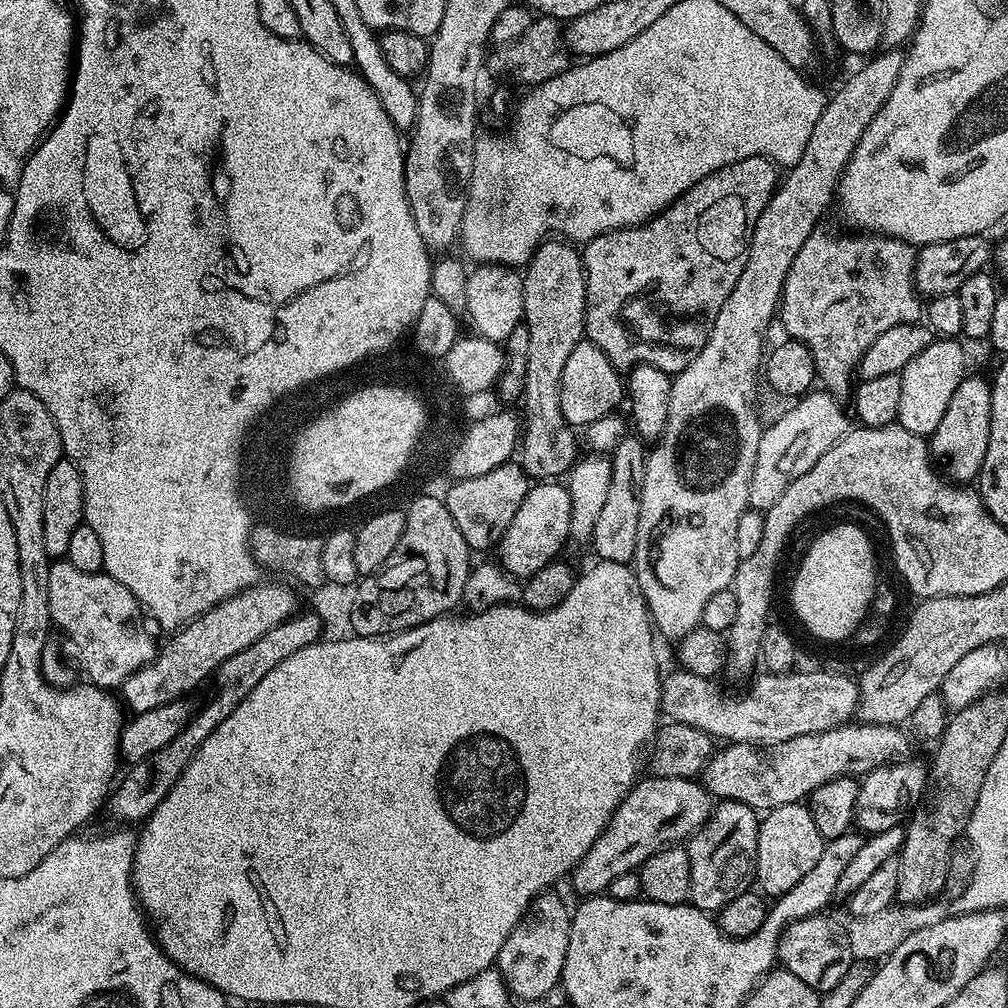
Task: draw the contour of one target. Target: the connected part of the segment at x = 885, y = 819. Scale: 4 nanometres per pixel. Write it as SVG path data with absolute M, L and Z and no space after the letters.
M905 758L894 764L875 768L860 780L855 827L861 833L871 834L899 828L916 811L928 790L929 769L920 760Z

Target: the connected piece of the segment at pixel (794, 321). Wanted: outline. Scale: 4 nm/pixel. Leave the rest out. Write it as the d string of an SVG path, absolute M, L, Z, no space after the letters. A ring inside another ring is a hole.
M817 230L810 234L810 238L806 238L802 250L798 250L798 258L794 258L784 280L784 292L780 295L778 309L779 323L784 323L784 328L788 331L785 333L810 350L823 391L837 398L853 395L854 377L857 375L862 354L870 350L870 345L885 330L899 324L917 323L922 316L922 297L916 291L917 249L905 240L893 236L848 235L852 236L839 236L836 232Z

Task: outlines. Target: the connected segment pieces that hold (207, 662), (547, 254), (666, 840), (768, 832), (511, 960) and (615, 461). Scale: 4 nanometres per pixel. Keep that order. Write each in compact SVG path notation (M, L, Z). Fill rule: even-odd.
M257 582L251 588L242 589L184 627L175 629L165 644L163 641L156 658L126 678L122 686L123 707L135 714L187 697L187 692L194 691L207 676L209 679L222 666L222 662L226 662L226 658L238 654L238 650L246 650L246 646L258 642L266 630L295 616L298 605L295 594L287 588L289 585L264 583Z
M548 238L542 244L537 246L536 252L531 260L528 261L523 269L522 277L524 281L524 314L523 323L530 330L530 350L526 354L526 374L524 375L524 394L522 397L522 405L524 404L524 416L522 415L522 439L518 444L518 463L523 468L526 475L535 478L540 482L552 482L557 478L563 477L572 469L573 464L578 459L578 451L576 452L576 432L577 429L573 425L567 424L562 414L560 406L560 383L564 380L564 371L566 370L566 361L569 360L570 354L574 351L574 346L578 346L581 340L585 339L584 319L586 318L586 302L588 295L586 294L586 278L584 277L584 257L581 249L575 243L569 242L563 238Z
M654 775L639 779L616 808L603 834L573 869L570 881L578 895L601 895L619 875L637 871L656 852L687 841L708 820L713 807L710 794L695 779Z
M807 803L787 804L771 809L761 819L758 830L756 880L759 891L765 897L775 898L790 890L790 886L797 884L817 864L818 858L822 858L825 843L824 836L818 834L818 826L814 826L814 818Z
M555 891L540 893L532 907L525 913L518 926L502 942L495 967L508 986L509 993L520 1000L536 1000L546 995L561 981L561 970L565 966L566 949L569 946L571 911Z
M625 434L618 442L618 446L611 452L610 459L612 461L610 490L607 492L606 502L598 514L598 522L594 522L594 534L590 547L597 552L600 560L631 565L638 542L640 495L648 461L645 441L635 434Z

